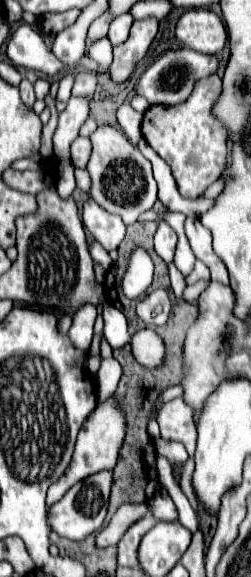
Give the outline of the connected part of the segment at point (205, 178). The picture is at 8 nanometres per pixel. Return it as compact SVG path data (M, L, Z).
M221 78L199 80L187 102L179 106L155 106L143 116L143 138L169 164L177 190L183 198L201 198L227 168L227 128L213 116L213 104L221 94Z

